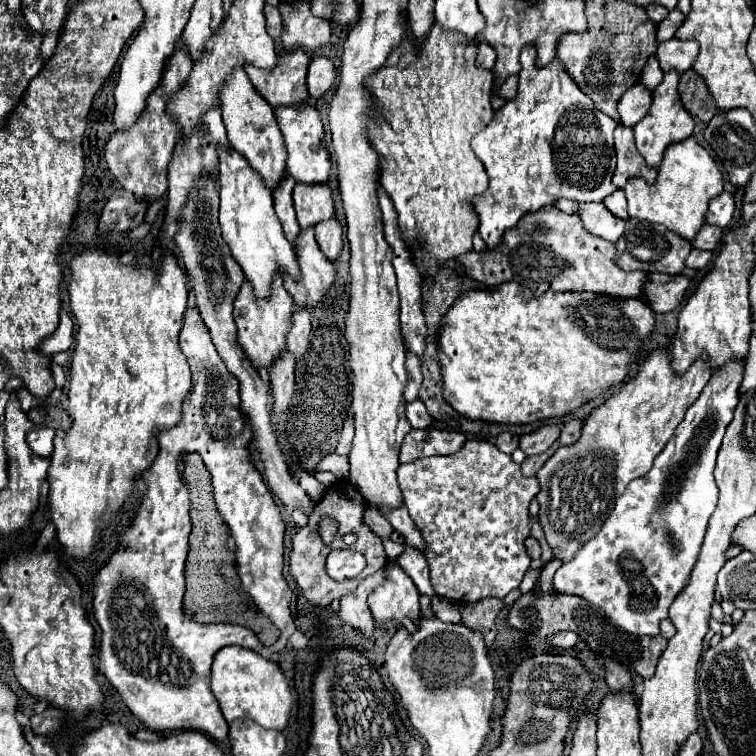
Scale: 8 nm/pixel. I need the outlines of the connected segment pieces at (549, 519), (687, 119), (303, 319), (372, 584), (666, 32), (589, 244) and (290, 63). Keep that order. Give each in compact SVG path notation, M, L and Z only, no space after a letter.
M667 347L651 351L637 375L623 383L623 387L603 405L593 409L583 425L581 439L569 447L559 447L539 469L539 523L559 561L569 561L589 537L599 533L605 517L613 511L613 501L625 491L629 481L649 473L657 453L661 453L665 441L673 437L677 425L685 417L689 405L701 395L711 373L707 355L701 355L683 375L677 375L671 369Z
M675 69L665 73L665 79L661 81L661 85L653 91L653 103L647 111L647 115L633 127L635 129L635 141L637 141L637 149L639 153L645 157L645 161L653 167L657 167L663 159L663 151L667 149L669 143L673 141L683 141L693 133L693 119L691 115L685 111L679 91L679 73Z
M297 309L291 315L291 329L287 333L287 349L295 353L295 357L301 357L305 349L309 347L309 333L311 333L311 321L309 321L309 311L307 309Z
M377 571L371 577L367 577L365 581L359 583L359 587L353 593L347 593L341 597L341 607L339 607L339 619L345 625L351 625L355 629L361 629L363 633L371 635L373 629L373 617L371 617L371 609L367 605L367 597L369 593L381 585L385 579L385 571Z
M675 7L661 23L659 23L659 27L657 27L657 41L661 43L661 41L665 41L665 39L671 39L673 35L675 35L675 31L677 31L677 27L683 23L683 17L685 15L681 15L681 11Z
M545 205L537 213L527 213L521 217L513 229L507 229L501 245L495 249L469 251L467 255L457 257L457 261L471 279L487 287L495 287L505 281L519 281L535 295L545 291L593 291L621 299L639 297L647 273L623 271L615 265L613 257L615 245L585 231L577 215Z
M293 49L281 53L275 69L271 71L257 69L249 63L245 63L243 69L253 81L255 89L269 101L273 109L277 109L309 99L305 83L307 65L309 65L309 55L303 49Z

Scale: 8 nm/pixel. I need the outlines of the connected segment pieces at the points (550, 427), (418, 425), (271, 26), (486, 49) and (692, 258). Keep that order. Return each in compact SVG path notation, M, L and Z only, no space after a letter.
M555 423L541 425L537 431L521 437L519 449L523 449L527 455L539 455L539 453L547 451L559 439L559 435L561 435L559 425L555 425Z
M415 399L415 401L407 403L405 405L405 413L407 413L407 419L409 419L413 429L425 429L431 423L431 417L429 417L429 413L427 413L427 409L425 409L421 399Z
M265 5L265 19L267 19L267 33L271 37L279 37L281 35L281 13L277 7L273 5Z
M479 43L479 53L477 53L477 67L483 67L483 69L493 69L495 65L495 51L491 45L487 43Z
M693 249L689 253L689 257L685 259L685 267L691 267L691 269L703 269L707 267L707 263L711 261L713 253L711 251L699 251L699 249Z

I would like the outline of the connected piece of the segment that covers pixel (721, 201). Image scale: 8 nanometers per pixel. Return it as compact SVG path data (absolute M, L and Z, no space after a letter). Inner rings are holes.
M723 191L713 201L709 201L709 207L707 207L707 223L725 229L729 225L731 217L733 217L733 211L735 211L735 201L733 201L731 193Z

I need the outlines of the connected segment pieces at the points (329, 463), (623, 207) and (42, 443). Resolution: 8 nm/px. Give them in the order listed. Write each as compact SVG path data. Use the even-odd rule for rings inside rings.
M329 455L317 465L316 471L331 471L337 479L349 479L349 461L345 455Z
M617 189L613 195L609 195L605 201L605 207L613 213L613 215L617 215L617 217L621 217L621 219L629 219L629 215L627 215L627 201L625 201L625 191L623 189Z
M35 427L33 433L29 433L27 441L37 455L49 457L53 453L53 437L55 437L53 427Z

